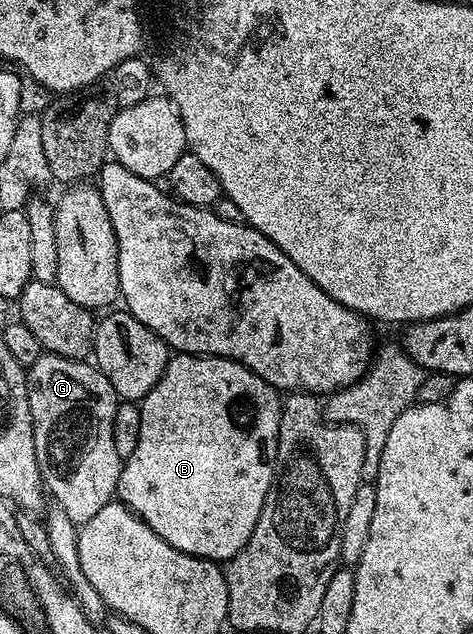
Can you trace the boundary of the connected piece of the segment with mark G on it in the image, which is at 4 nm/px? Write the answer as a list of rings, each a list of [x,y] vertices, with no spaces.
[[[41,353],[40,358],[27,371],[28,376],[28,399],[30,400],[30,416],[32,417],[32,427],[34,428],[34,448],[36,449],[36,459],[40,465],[40,476],[44,480],[47,493],[55,505],[70,516],[70,520],[77,524],[82,524],[86,520],[91,520],[100,509],[106,508],[108,502],[117,497],[116,485],[120,479],[120,468],[122,459],[114,448],[114,412],[118,395],[116,389],[110,384],[110,380],[91,361],[77,360],[75,358],[63,358],[57,354]]]

